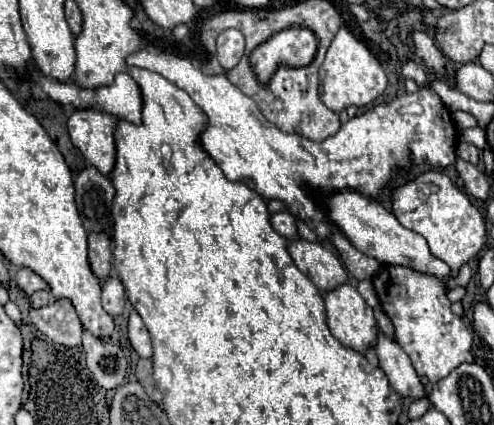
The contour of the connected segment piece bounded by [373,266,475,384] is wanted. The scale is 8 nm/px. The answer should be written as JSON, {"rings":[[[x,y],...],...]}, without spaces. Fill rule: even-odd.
{"rings":[[[387,266],[373,280],[385,314],[395,326],[397,344],[409,354],[419,376],[427,376],[431,384],[445,378],[463,362],[475,362],[471,354],[473,334],[465,322],[451,312],[445,284],[429,274],[419,274],[405,266]]]}

